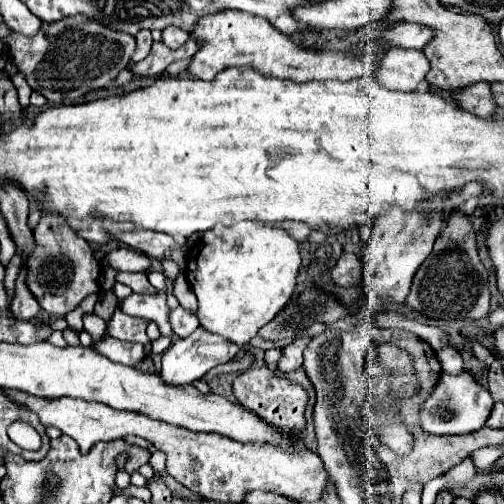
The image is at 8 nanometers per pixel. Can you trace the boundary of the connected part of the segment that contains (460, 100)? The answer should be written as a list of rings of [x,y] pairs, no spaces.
[[[475,82],[467,88],[457,88],[457,90],[447,90],[451,92],[453,100],[469,112],[475,112],[481,118],[491,118],[495,112],[495,104],[491,100],[491,88],[487,82]]]

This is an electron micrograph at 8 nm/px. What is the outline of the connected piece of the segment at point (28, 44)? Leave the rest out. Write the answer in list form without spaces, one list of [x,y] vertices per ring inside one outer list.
[[[67,16],[53,24],[41,22],[35,36],[11,32],[3,38],[3,44],[11,62],[25,76],[29,88],[43,94],[51,104],[69,104],[91,90],[107,88],[129,64],[135,50],[133,36],[105,28],[87,16]]]

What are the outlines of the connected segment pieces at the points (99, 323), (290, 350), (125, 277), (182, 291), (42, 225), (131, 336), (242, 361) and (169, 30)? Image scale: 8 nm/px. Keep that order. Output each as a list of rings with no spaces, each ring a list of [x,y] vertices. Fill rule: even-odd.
[[[85,314],[83,316],[83,324],[85,324],[85,332],[91,334],[93,344],[97,344],[99,340],[103,340],[103,336],[105,336],[105,322],[99,316]]]
[[[311,338],[295,340],[293,344],[289,344],[289,346],[283,350],[283,358],[281,358],[279,364],[277,364],[277,368],[279,368],[283,374],[289,374],[289,372],[297,370],[297,368],[303,364],[303,348],[307,346],[307,340],[311,340]]]
[[[119,272],[117,274],[117,278],[115,280],[119,280],[121,284],[125,284],[125,286],[129,286],[133,292],[137,292],[137,294],[155,294],[157,290],[149,284],[149,280],[147,280],[147,274],[143,272]]]
[[[179,274],[175,280],[175,296],[179,300],[179,304],[183,304],[183,308],[195,312],[197,308],[197,300],[195,294],[191,292],[191,286],[184,274]]]
[[[45,212],[33,236],[35,250],[25,260],[29,268],[25,284],[29,292],[35,296],[35,300],[39,300],[41,310],[53,314],[55,318],[63,318],[65,314],[75,310],[85,296],[101,292],[99,276],[103,272],[103,266],[99,264],[97,272],[97,260],[93,256],[91,244],[79,238],[75,228],[71,228],[63,216],[57,216],[55,212]]]
[[[117,310],[109,322],[107,332],[117,338],[117,340],[127,340],[127,342],[141,342],[141,334],[147,328],[147,320],[143,318],[133,318],[123,314],[121,310]]]
[[[247,350],[247,352],[245,352],[245,356],[241,356],[241,358],[235,358],[233,362],[227,362],[212,368],[202,378],[202,380],[208,383],[212,378],[221,373],[243,372],[243,370],[251,368],[251,358],[253,358],[253,352],[251,352],[251,350]]]
[[[175,26],[163,28],[163,44],[169,46],[169,48],[173,48],[173,50],[179,48],[179,46],[183,46],[187,42],[187,38],[189,38],[189,34],[183,32],[181,28],[175,28]]]

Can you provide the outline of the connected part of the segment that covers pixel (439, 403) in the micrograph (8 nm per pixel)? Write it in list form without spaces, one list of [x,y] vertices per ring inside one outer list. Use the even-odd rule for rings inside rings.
[[[463,372],[461,376],[441,374],[435,392],[423,404],[421,426],[431,434],[469,434],[485,426],[493,404],[495,402],[491,394],[481,384],[477,384],[469,372]]]

